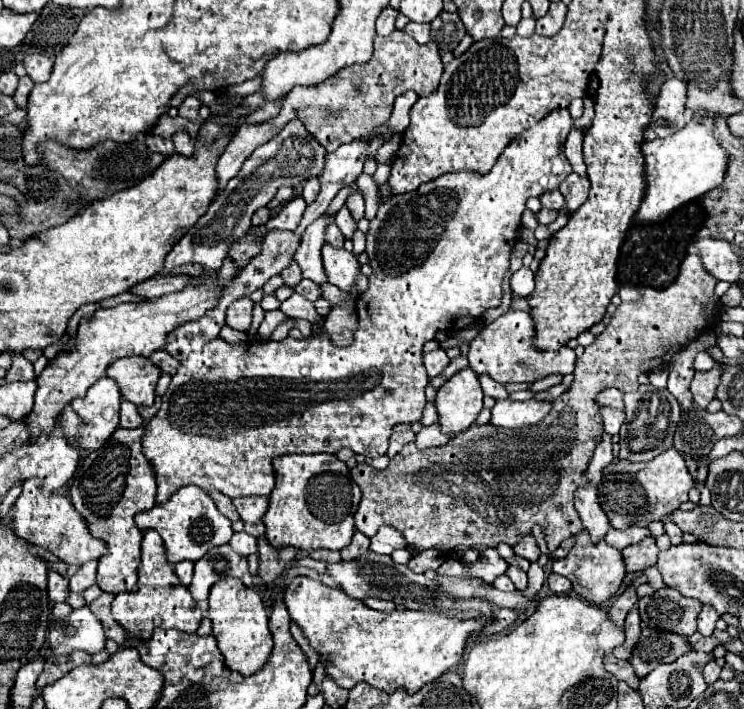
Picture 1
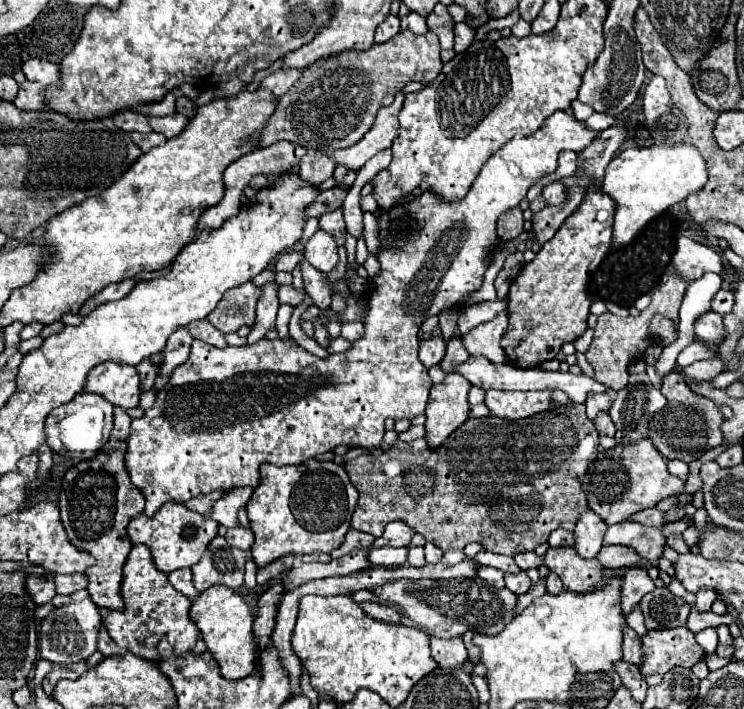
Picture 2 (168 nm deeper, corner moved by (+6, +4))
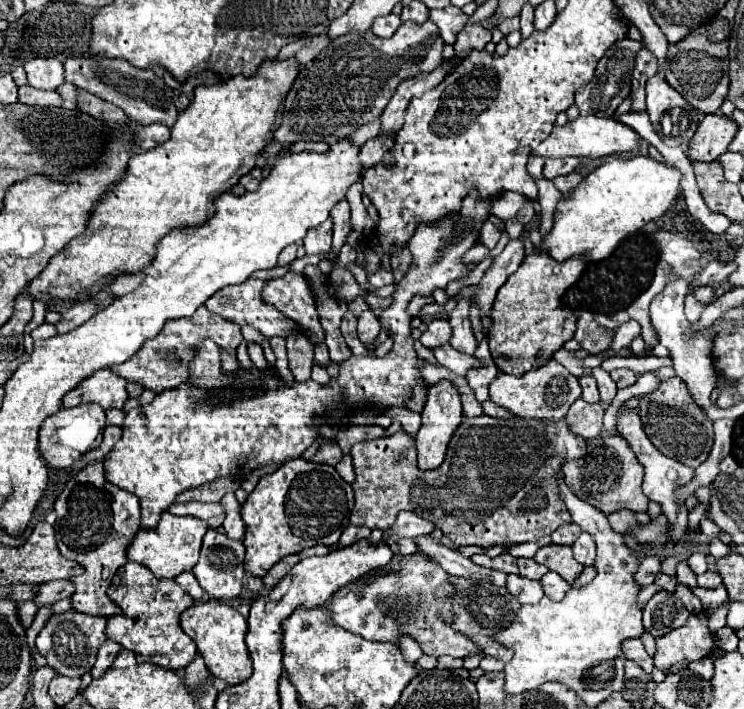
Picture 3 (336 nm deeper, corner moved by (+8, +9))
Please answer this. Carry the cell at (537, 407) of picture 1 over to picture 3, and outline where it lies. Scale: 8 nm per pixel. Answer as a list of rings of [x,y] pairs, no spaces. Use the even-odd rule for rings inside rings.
[[[550,359],[548,363],[544,363],[542,367],[538,367],[534,371],[528,371],[522,377],[498,373],[498,377],[490,385],[490,399],[496,405],[508,409],[510,413],[514,413],[518,417],[550,419],[550,421],[560,421],[566,415],[568,407],[580,397],[580,393],[582,393],[582,389],[580,389],[578,379],[574,375],[570,375],[568,369],[564,369],[554,359]]]

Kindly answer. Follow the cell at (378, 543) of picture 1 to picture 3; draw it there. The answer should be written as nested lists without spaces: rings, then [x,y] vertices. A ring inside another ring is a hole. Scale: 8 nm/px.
[[[404,511],[398,515],[394,527],[388,529],[386,533],[386,543],[392,545],[394,539],[400,539],[400,537],[418,537],[418,535],[428,535],[434,531],[434,525],[430,521],[424,521],[422,517],[418,517],[416,513],[412,511]]]

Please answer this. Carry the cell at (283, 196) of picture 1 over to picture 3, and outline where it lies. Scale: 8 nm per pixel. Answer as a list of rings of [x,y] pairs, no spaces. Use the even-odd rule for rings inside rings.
[[[260,167],[252,169],[248,175],[244,175],[244,177],[240,179],[240,183],[244,185],[244,189],[246,189],[246,191],[256,191],[256,189],[258,189],[258,185],[260,185],[260,181],[262,181]]]

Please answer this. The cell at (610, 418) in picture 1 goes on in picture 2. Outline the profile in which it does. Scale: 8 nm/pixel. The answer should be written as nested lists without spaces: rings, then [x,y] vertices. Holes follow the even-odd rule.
[[[592,394],[590,398],[586,398],[586,416],[594,420],[600,412],[608,412],[610,402],[612,402],[610,394]]]

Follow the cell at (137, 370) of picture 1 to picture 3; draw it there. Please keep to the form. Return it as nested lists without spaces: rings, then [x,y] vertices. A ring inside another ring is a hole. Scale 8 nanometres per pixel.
[[[102,369],[84,379],[76,389],[68,391],[62,399],[62,407],[76,407],[78,403],[98,403],[102,409],[122,409],[126,399],[126,381],[122,377],[116,377],[110,369]]]

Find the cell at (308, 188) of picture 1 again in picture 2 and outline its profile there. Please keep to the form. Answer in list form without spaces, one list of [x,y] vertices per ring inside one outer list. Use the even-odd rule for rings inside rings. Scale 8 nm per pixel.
[[[310,152],[310,154],[306,154],[306,158],[302,158],[298,176],[310,184],[312,182],[322,184],[324,180],[332,178],[332,172],[334,172],[334,162],[330,162],[330,158],[326,154]]]

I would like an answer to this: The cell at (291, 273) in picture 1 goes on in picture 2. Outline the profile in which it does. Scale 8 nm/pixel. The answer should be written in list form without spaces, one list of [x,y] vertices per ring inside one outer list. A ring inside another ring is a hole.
[[[286,252],[286,254],[282,254],[282,256],[278,258],[278,262],[276,262],[276,270],[292,272],[292,270],[298,266],[300,258],[302,258],[302,252]]]

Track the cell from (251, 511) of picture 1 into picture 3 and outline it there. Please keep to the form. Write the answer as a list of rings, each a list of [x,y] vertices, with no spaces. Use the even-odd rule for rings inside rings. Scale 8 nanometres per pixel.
[[[172,503],[168,513],[198,517],[206,521],[208,529],[218,529],[224,521],[224,509],[220,503]]]

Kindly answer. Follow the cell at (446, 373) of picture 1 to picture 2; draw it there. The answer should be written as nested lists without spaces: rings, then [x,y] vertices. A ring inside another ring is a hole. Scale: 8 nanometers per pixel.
[[[452,338],[452,340],[448,342],[448,346],[446,346],[446,356],[442,358],[440,368],[442,368],[446,374],[450,374],[450,372],[454,372],[460,364],[464,364],[466,360],[468,360],[468,354],[466,354],[460,338]]]

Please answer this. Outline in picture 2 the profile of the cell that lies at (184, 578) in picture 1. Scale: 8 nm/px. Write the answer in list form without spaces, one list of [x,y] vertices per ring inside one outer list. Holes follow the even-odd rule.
[[[190,568],[174,570],[174,572],[170,572],[170,574],[168,574],[168,578],[170,578],[172,586],[174,586],[174,588],[178,588],[184,596],[192,598],[192,596],[196,596],[196,594],[198,594],[198,590],[194,590],[194,586],[192,586],[192,572],[190,572]]]

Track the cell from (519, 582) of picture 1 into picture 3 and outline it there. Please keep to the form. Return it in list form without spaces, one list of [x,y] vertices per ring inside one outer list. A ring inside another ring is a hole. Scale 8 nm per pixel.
[[[508,575],[508,593],[512,593],[520,603],[536,603],[542,599],[544,591],[538,581],[528,581],[520,575]]]

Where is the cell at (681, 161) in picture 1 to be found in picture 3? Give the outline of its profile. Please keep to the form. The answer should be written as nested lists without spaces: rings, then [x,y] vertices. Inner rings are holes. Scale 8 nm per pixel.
[[[652,157],[612,159],[580,181],[576,189],[564,195],[556,205],[554,223],[536,251],[544,251],[556,261],[584,257],[586,261],[602,261],[610,257],[616,245],[636,233],[644,223],[662,217],[674,203],[680,189],[680,171],[658,163]]]

